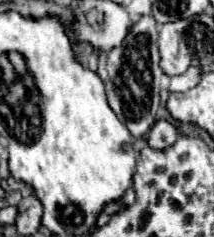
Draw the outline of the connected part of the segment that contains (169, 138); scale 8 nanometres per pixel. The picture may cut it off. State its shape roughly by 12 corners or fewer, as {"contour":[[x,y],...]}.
{"contour":[[155,121],[149,129],[149,147],[165,149],[177,139],[169,121]]}

